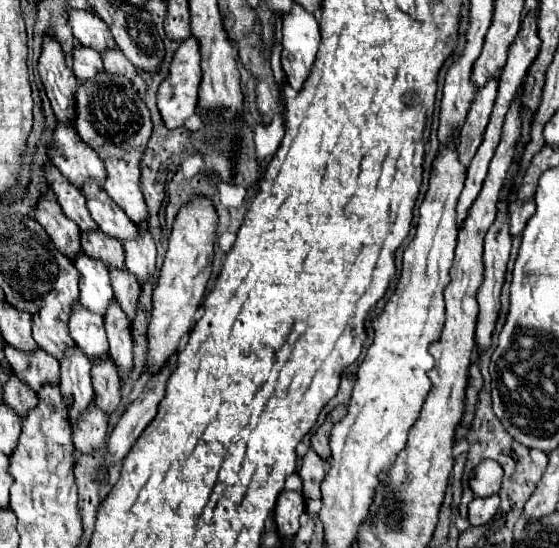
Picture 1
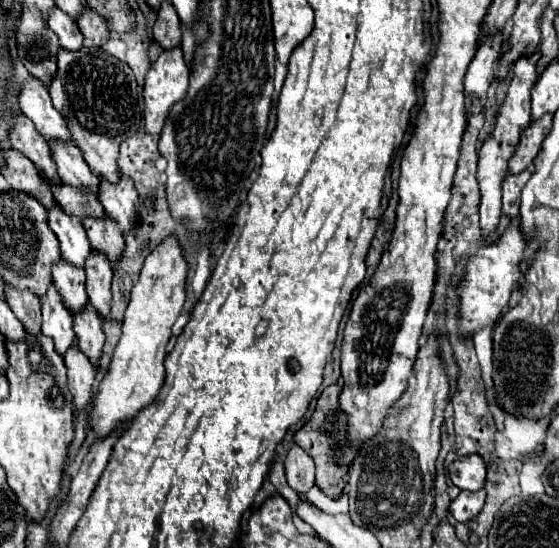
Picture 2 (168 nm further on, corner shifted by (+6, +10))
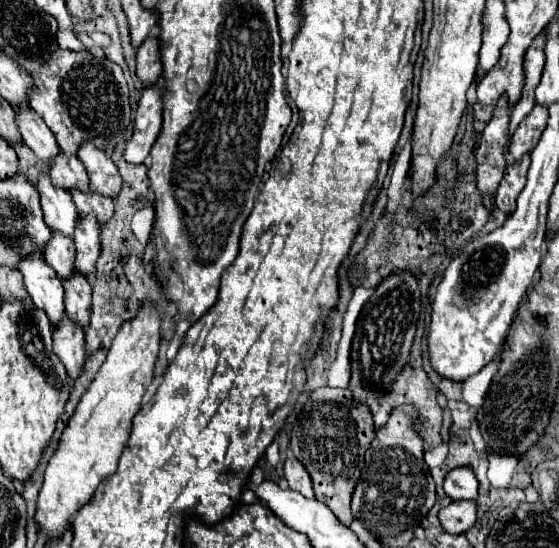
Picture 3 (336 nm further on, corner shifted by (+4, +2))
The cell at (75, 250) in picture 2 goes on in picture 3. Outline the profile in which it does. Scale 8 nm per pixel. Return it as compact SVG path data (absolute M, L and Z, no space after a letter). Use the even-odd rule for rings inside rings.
M41 176L37 190L41 194L41 206L45 214L45 224L53 232L61 232L69 238L73 238L75 228L77 228L77 208L71 200L69 192L63 192L63 188L55 188L51 184L49 176Z

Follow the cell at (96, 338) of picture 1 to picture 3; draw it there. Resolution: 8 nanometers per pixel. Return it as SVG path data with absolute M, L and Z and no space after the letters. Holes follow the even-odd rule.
M53 232L51 244L47 244L47 252L43 252L43 258L57 272L57 276L61 280L67 280L75 274L75 246L73 246L73 240L67 240L65 236L55 236L55 232Z

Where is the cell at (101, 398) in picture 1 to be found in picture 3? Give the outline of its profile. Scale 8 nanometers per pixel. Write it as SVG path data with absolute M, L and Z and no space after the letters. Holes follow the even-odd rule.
M75 274L75 280L67 280L63 288L67 296L67 316L81 328L87 328L91 318L91 286L83 276Z

